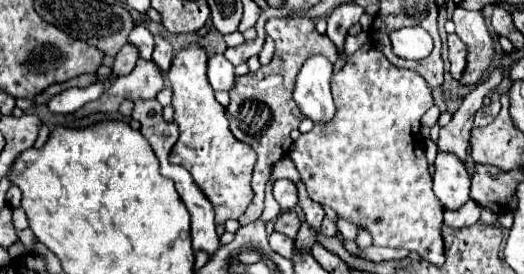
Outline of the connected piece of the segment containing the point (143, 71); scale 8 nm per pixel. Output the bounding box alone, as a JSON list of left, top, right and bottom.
[71,59,165,119]

